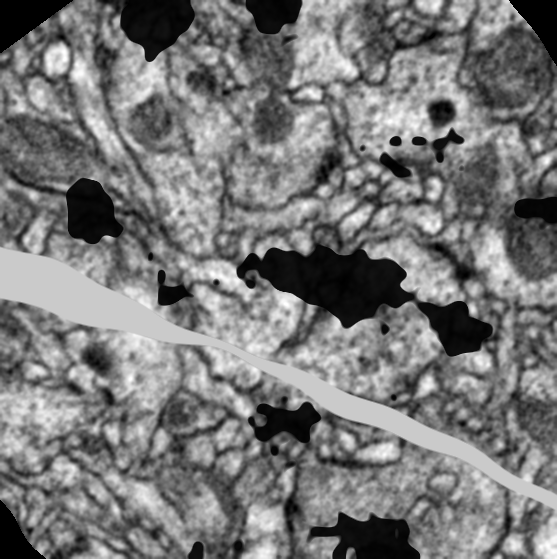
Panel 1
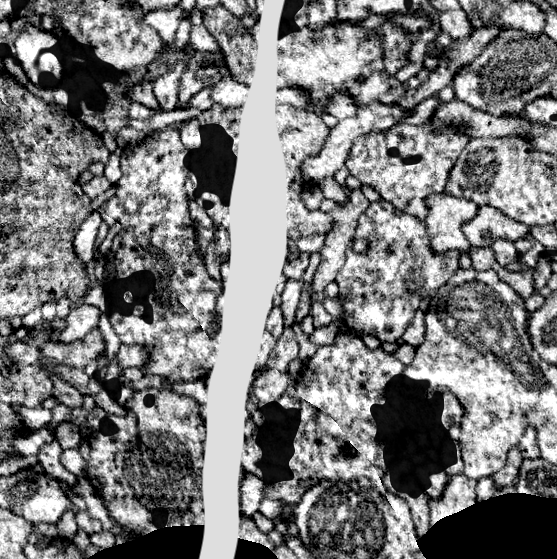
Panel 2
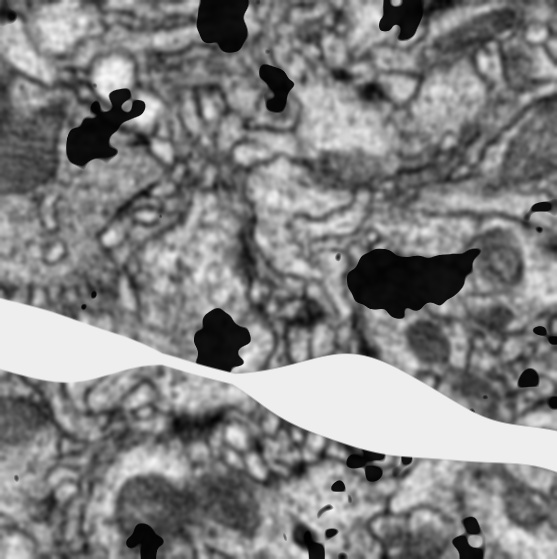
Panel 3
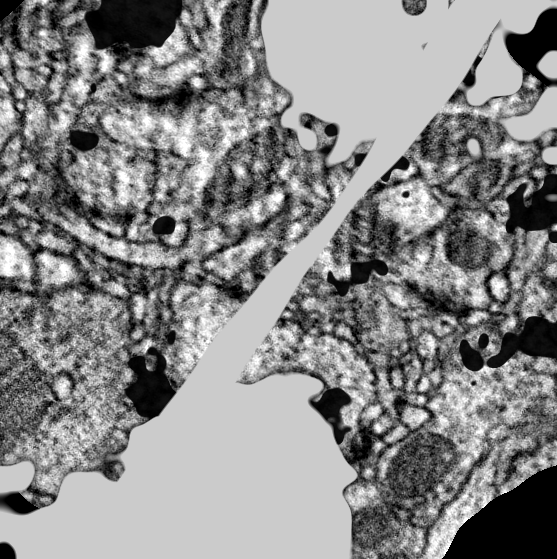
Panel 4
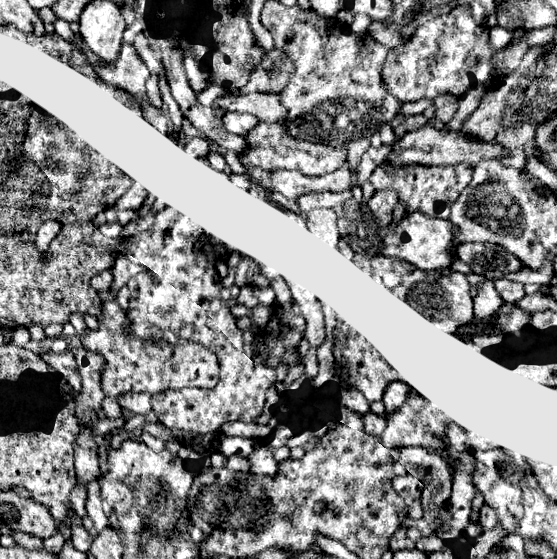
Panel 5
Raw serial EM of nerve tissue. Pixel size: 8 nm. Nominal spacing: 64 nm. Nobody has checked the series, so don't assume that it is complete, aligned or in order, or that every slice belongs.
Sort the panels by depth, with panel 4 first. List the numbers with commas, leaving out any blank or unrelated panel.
4, 5, 3, 1, 2

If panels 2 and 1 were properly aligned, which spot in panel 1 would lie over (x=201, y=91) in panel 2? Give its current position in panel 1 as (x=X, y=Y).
(x=208, y=400)

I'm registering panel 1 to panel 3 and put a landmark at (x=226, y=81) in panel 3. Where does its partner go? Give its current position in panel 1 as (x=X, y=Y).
(x=198, y=476)

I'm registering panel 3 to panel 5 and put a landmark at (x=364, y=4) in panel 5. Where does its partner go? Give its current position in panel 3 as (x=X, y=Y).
(x=371, y=57)

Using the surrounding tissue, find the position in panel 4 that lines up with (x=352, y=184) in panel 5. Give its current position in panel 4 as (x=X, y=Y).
(x=309, y=198)

